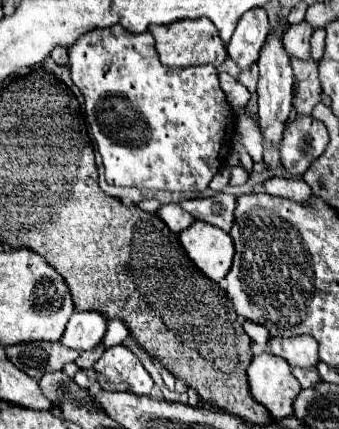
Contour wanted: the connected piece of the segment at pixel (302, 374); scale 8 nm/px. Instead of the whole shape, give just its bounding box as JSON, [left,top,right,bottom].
[293,367,321,389]

